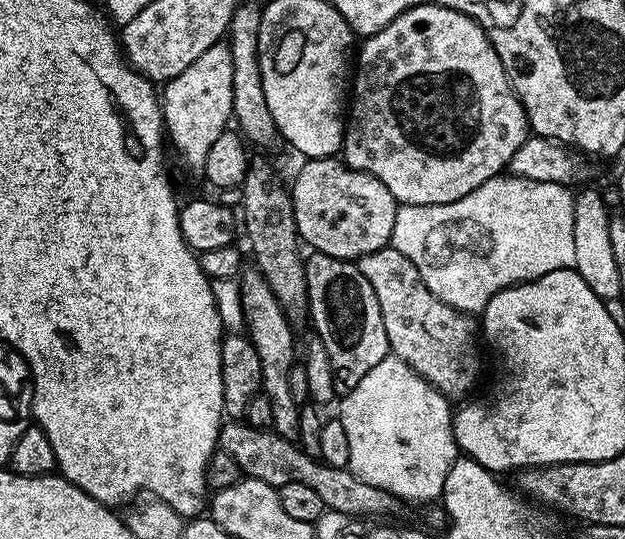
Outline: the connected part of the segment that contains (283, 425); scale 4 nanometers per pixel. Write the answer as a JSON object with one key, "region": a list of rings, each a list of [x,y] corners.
{"region":[[[254,268],[242,271],[238,279],[241,292],[241,308],[243,309],[243,324],[247,339],[257,348],[257,356],[261,360],[261,392],[273,407],[273,429],[282,438],[292,440],[299,437],[299,407],[289,390],[289,372],[297,362],[295,356],[295,334],[293,323],[285,316],[277,296],[273,296],[273,288]]]}

